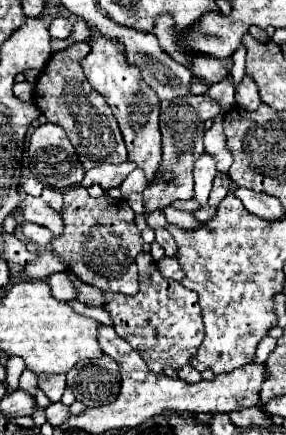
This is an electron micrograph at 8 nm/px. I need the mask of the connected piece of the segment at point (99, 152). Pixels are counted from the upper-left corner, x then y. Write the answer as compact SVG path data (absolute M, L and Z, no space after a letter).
M73 43L67 49L53 53L49 63L41 71L35 83L35 93L33 93L35 105L47 117L47 121L61 125L65 129L85 171L93 169L99 163L119 165L127 161L123 135L117 127L111 107L105 101L101 101L101 95L87 83L83 75L81 59L87 55L87 51L91 51L89 43Z

